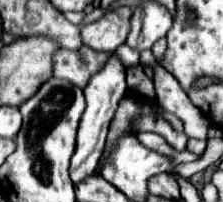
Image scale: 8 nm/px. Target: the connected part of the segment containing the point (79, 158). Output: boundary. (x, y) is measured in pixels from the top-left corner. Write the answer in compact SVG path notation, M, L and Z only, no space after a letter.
M109 54L107 62L103 64L103 70L95 72L91 76L91 82L87 82L87 86L83 88L85 92L85 102L87 108L83 112L81 124L79 124L79 134L77 134L77 150L71 158L71 166L69 166L69 176L73 182L81 182L87 176L95 174L95 168L99 164L99 158L103 154L105 148L105 140L107 140L107 130L109 130L109 122L117 110L119 100L125 96L127 92L127 84L125 84L125 66L121 64L121 60L117 58L117 54Z

